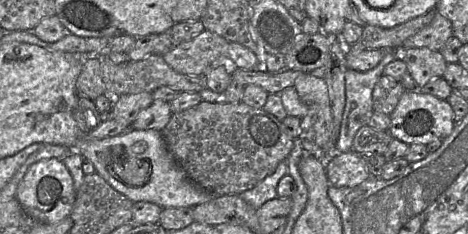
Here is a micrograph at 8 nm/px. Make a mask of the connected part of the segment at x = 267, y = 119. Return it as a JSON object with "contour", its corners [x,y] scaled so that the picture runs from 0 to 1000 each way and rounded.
{"contour":[[[429,432],[419,453],[372,483],[344,560],[353,615],[397,752],[423,799],[455,838],[515,833],[579,748],[618,667],[628,594],[620,590],[603,526],[562,462],[547,466],[511,440],[451,440]]]}

